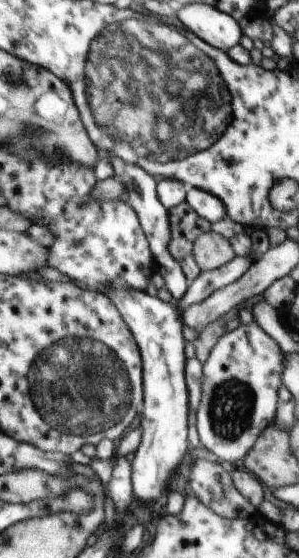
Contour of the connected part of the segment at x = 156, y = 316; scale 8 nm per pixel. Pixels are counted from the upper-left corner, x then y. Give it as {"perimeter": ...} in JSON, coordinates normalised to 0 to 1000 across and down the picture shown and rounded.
{"perimeter":[[[843,418],[839,448],[823,462],[786,457],[763,473],[749,473],[736,480],[672,484],[645,502],[632,502],[615,529],[585,541],[542,541],[532,534],[488,527],[485,522],[368,520],[358,516],[358,522],[341,525],[361,530],[365,538],[381,545],[381,550],[405,563],[418,581],[431,584],[458,618],[468,622],[482,677],[482,719],[465,760],[472,785],[438,826],[438,878],[452,894],[482,901],[502,901],[502,898],[522,901],[525,892],[535,896],[535,887],[548,887],[555,862],[575,855],[575,844],[589,844],[589,833],[609,826],[609,815],[622,812],[622,801],[629,801],[622,797],[622,751],[629,751],[632,703],[629,690],[622,690],[619,608],[605,595],[612,584],[605,556],[622,554],[632,547],[669,543],[712,522],[756,514],[756,511],[789,504],[829,482],[829,477],[896,444],[896,430],[876,418]]]}

